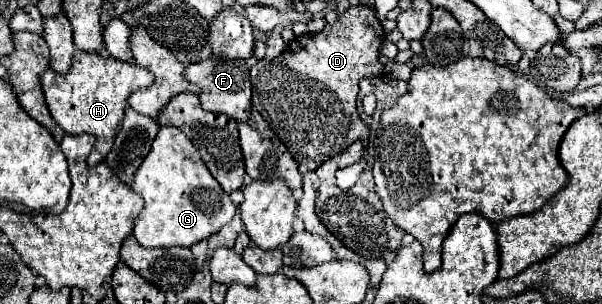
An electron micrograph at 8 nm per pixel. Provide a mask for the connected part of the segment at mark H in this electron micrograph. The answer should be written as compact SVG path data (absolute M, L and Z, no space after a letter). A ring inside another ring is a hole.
M75 51L73 61L71 61L71 69L67 73L61 75L61 73L47 69L39 75L39 81L43 87L51 117L65 133L71 133L71 135L91 133L91 135L95 135L97 141L93 145L91 155L87 157L87 165L97 165L97 163L105 161L107 153L111 151L115 133L123 121L127 97L133 91L151 85L153 77L151 77L151 71L147 71L135 63L119 61L113 57L99 55L99 53Z

